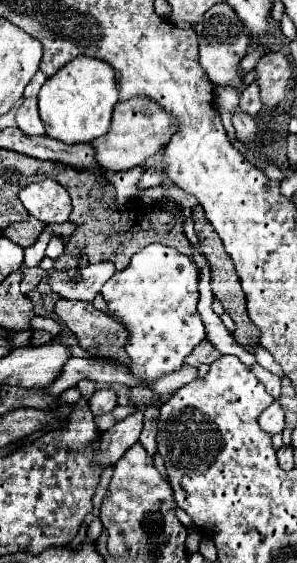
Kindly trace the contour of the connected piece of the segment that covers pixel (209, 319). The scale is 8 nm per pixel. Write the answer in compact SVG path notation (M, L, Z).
M190 243L190 248L194 253L194 259L198 261L200 269L202 269L202 279L200 279L200 303L198 303L198 313L204 321L204 327L206 327L206 339L208 343L212 343L214 347L218 347L218 351L222 355L234 355L238 357L246 367L252 367L252 363L256 363L254 355L248 353L242 345L238 345L232 337L232 333L224 327L224 323L220 321L220 317L212 311L212 301L214 301L214 295L212 295L212 289L210 289L210 269L204 261L204 257L196 251L194 245Z

